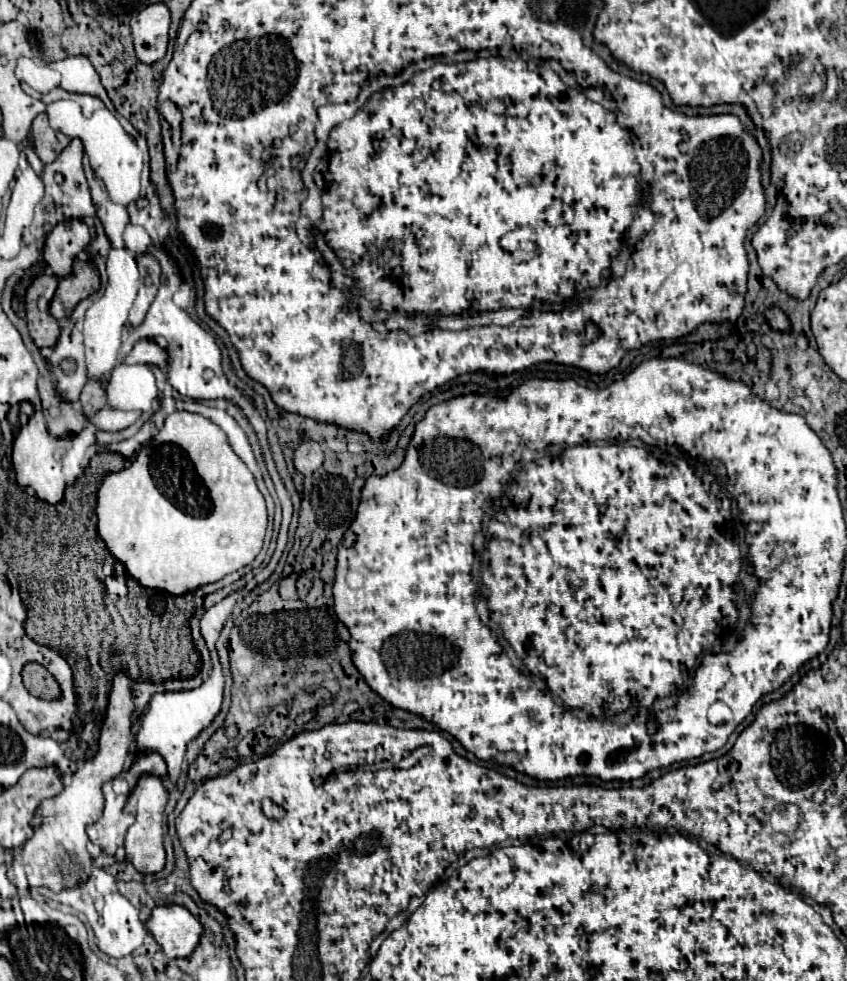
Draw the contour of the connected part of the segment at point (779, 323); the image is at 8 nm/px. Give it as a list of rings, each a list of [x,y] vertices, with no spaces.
[[[766,312],[766,316],[768,316],[768,322],[770,322],[770,326],[774,330],[780,330],[780,332],[788,330],[790,322],[788,322],[788,318],[786,318],[784,312]]]

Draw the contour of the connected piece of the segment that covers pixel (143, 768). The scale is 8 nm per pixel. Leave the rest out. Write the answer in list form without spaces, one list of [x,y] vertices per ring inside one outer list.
[[[148,752],[148,754],[140,754],[134,764],[130,766],[130,770],[124,772],[124,778],[128,782],[130,788],[136,786],[138,778],[142,774],[156,774],[156,776],[166,776],[166,762],[158,752]]]

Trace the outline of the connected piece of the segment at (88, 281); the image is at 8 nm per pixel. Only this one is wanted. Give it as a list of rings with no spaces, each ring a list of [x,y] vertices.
[[[76,260],[70,276],[60,278],[58,290],[50,302],[50,314],[60,320],[72,314],[78,302],[92,296],[100,288],[100,276],[92,262]]]

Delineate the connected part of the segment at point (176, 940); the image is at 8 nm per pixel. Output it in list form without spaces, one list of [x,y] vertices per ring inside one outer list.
[[[178,904],[156,906],[146,926],[170,958],[190,956],[200,944],[200,936],[204,932],[200,920],[188,908]]]

